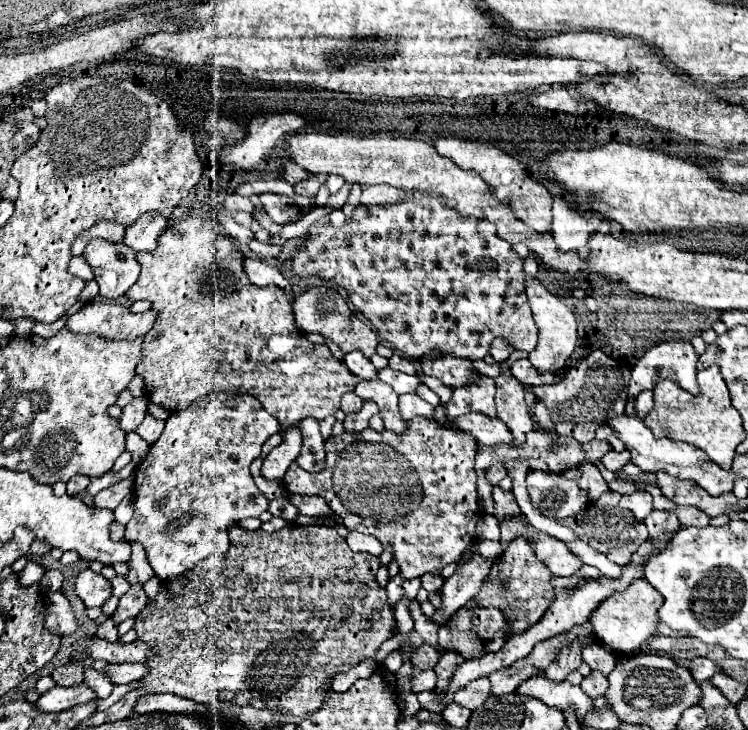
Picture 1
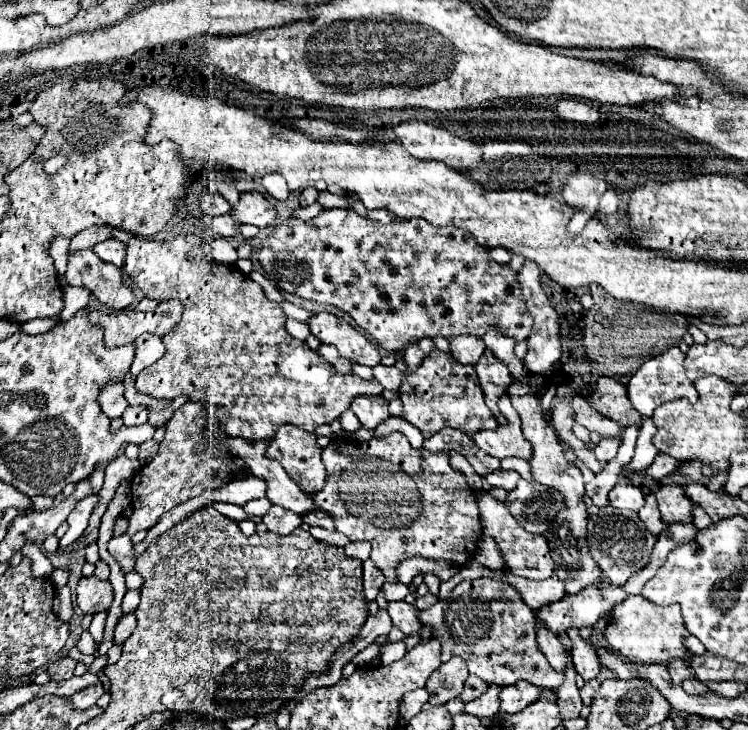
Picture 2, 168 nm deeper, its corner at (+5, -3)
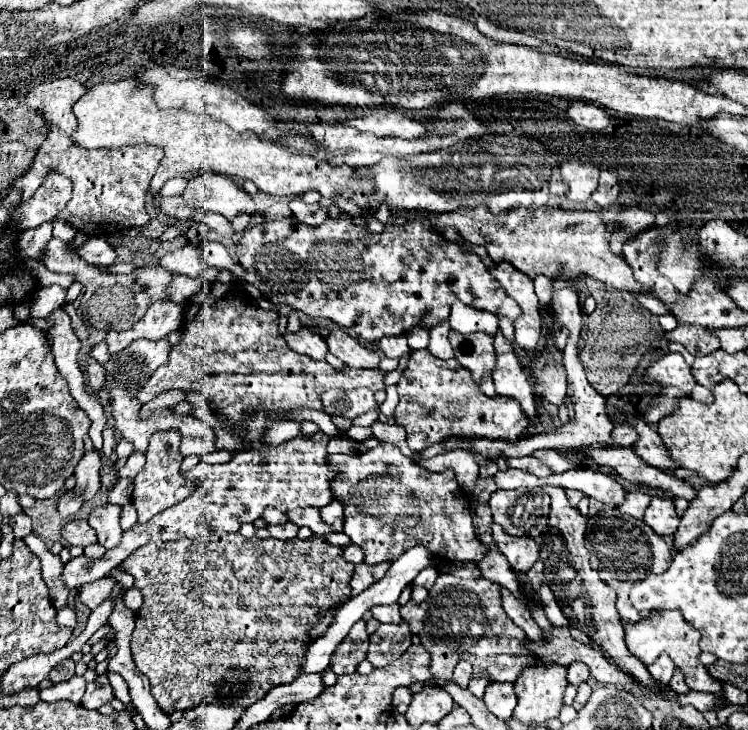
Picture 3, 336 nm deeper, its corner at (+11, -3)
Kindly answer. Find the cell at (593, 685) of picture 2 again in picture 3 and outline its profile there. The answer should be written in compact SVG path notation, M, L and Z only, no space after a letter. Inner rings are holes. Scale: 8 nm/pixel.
M581 683L581 685L577 687L577 697L575 697L575 701L573 701L575 711L581 711L581 709L583 709L583 705L585 705L587 699L589 699L589 695L591 695L591 687L589 687L587 683Z

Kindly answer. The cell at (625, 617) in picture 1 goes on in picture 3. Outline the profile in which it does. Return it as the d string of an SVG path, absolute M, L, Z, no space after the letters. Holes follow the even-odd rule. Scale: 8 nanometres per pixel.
M677 609L675 611L663 611L659 615L651 615L651 617L643 617L635 625L625 625L627 649L637 659L641 659L645 665L649 665L659 657L659 653L667 653L673 659L673 663L683 671L685 681L687 681L691 691L713 693L717 697L717 701L721 703L725 699L723 697L723 685L721 685L721 681L717 681L715 677L709 675L705 665L701 665L701 661L699 661L699 653L701 653L699 639L701 639L701 633L697 633L697 629L687 625L685 619L681 617L681 611L677 611Z

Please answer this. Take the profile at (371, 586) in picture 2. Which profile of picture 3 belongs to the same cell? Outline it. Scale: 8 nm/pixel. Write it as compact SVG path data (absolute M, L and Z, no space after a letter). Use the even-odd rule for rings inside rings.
M355 623L349 631L349 637L339 645L339 649L333 651L330 665L331 671L337 675L353 673L359 665L359 661L365 659L369 647L369 635L365 631L365 623Z

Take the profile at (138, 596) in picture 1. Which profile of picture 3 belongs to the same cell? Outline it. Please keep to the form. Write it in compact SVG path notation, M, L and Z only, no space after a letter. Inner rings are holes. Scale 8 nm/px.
M131 587L131 589L127 589L125 591L125 597L123 597L123 601L125 601L125 605L135 613L139 607L141 607L141 601L143 601L143 597L141 597L141 591L139 589L135 589L135 587Z

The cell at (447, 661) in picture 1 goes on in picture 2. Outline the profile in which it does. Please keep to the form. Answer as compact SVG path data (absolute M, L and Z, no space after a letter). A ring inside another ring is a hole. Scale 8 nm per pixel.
M451 657L447 663L441 663L425 683L425 689L429 691L429 705L437 707L455 699L461 693L467 675L469 671L461 657Z

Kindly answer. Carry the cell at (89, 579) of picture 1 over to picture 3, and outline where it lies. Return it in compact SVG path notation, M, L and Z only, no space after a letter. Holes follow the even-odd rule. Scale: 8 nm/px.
M105 577L105 579L99 579L99 581L87 583L87 585L81 587L81 601L89 609L95 609L95 607L99 607L111 595L113 587L115 587L115 581L111 577Z

